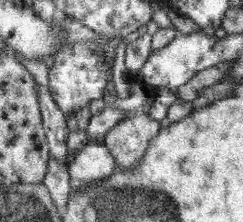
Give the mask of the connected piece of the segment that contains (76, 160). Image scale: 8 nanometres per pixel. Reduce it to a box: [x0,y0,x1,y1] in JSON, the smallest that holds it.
[68,139,116,192]

